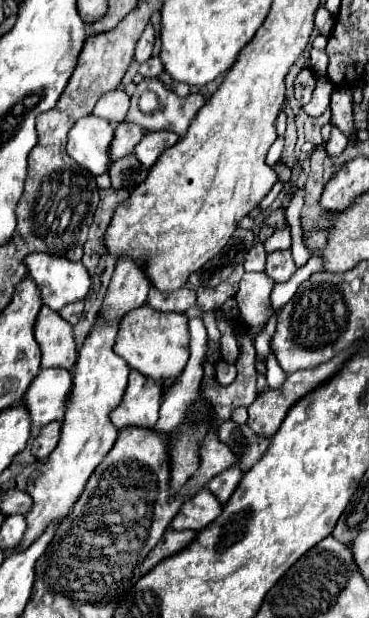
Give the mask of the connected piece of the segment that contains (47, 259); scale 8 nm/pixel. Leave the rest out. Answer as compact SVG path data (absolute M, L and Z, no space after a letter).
M29 254L25 258L29 276L37 282L41 290L43 304L51 310L61 310L63 306L83 300L89 292L91 278L81 262L71 262L65 256L53 254Z

